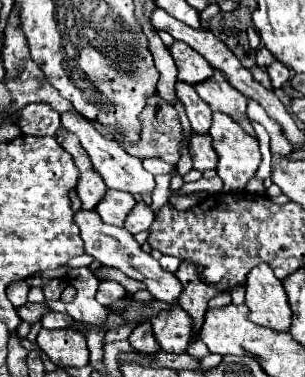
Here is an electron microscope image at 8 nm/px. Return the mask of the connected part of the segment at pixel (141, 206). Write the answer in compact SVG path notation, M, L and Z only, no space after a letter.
M137 201L135 207L131 209L131 213L127 215L127 221L125 221L125 229L131 233L131 235L137 235L141 231L147 231L153 223L153 211L149 207L149 203L145 201Z

